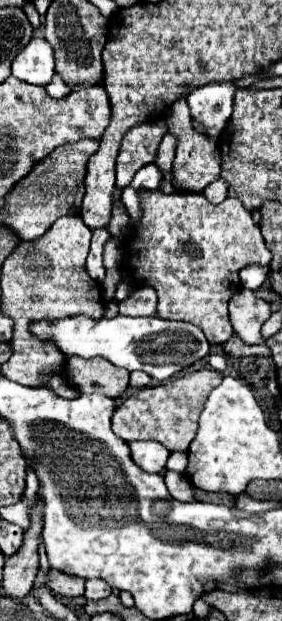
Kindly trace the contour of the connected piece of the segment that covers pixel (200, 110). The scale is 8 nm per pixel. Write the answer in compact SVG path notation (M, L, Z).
M228 81L202 85L189 93L186 100L190 115L204 127L206 135L214 135L214 139L220 137L232 113L234 93L236 87Z

